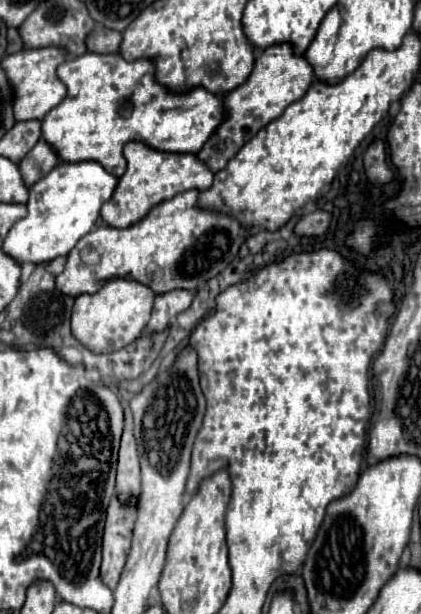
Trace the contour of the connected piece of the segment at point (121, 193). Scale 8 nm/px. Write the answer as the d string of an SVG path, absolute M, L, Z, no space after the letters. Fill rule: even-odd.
M131 141L125 145L123 155L127 159L127 171L119 179L113 197L101 207L101 217L111 227L129 227L141 221L153 205L167 201L187 189L209 189L213 183L213 171L193 153L167 153L157 151L141 141Z

